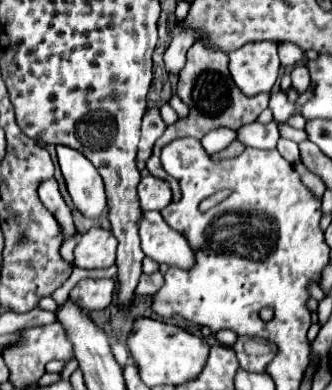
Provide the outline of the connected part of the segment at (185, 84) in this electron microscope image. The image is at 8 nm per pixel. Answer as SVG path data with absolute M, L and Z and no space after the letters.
M195 42L189 52L187 52L187 64L179 74L179 82L177 82L177 96L189 106L189 116L187 118L179 118L175 124L167 126L167 130L163 132L163 136L155 142L153 154L146 162L146 168L157 178L162 178L169 182L172 190L172 201L178 202L181 198L181 189L177 180L163 172L160 162L161 148L177 138L183 136L191 136L201 140L207 132L211 132L213 128L231 128L231 130L239 130L245 124L251 124L257 120L257 116L267 108L269 102L269 94L257 94L257 96L243 96L243 92L239 92L239 88L235 86L235 82L231 80L231 74L227 70L227 54L223 52L211 52L205 46L201 46L199 42Z

